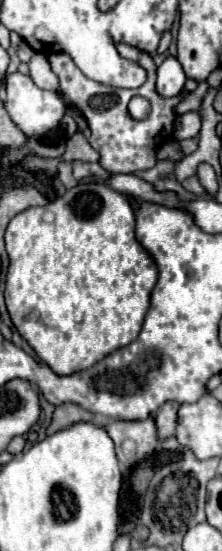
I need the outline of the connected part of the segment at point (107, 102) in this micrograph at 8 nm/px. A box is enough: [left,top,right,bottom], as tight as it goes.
[50,44,182,174]

